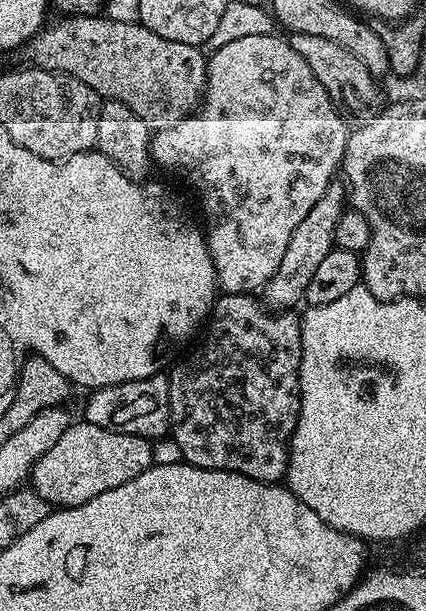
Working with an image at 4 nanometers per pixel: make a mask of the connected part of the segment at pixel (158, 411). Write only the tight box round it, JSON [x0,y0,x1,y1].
[85,373,170,441]

